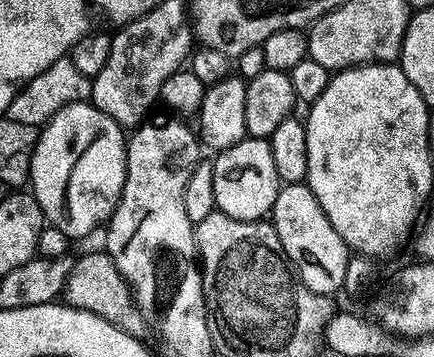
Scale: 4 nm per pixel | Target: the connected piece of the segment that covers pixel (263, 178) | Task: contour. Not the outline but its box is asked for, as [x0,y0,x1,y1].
[212,136,283,221]

